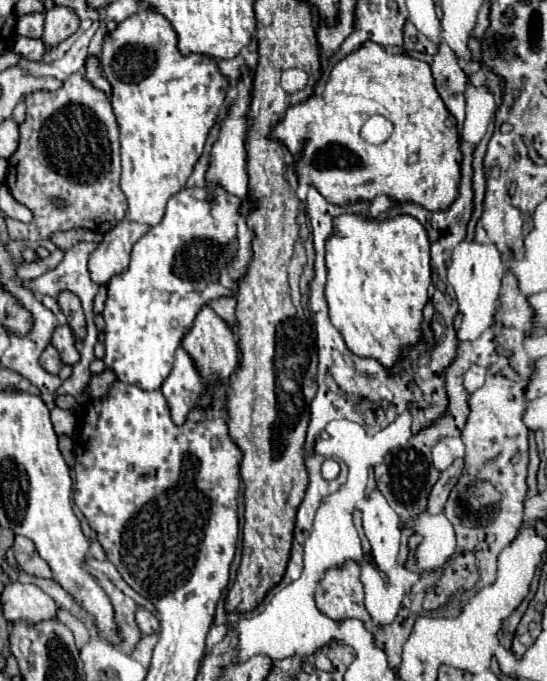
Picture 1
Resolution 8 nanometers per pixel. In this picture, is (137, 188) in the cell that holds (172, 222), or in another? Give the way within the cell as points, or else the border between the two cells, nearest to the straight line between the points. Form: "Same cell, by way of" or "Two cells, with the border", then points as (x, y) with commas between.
Two cells, with the border (114, 277), (127, 269), (133, 245), (151, 227), (154, 227), (163, 220), (169, 199), (186, 186)

